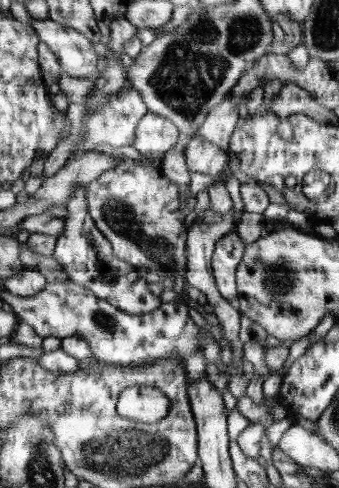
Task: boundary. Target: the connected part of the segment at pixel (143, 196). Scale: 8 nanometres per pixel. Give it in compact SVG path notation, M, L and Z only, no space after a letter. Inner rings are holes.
M165 152L162 154L161 159L162 163L157 167L151 166L151 162L147 162L146 165L137 164L134 160L124 159L116 168L112 168L112 170L106 170L106 172L102 172L102 176L98 176L90 184L87 188L88 193L86 193L86 202L88 202L88 211L92 220L95 222L95 225L98 227L98 230L102 232L104 238L110 242L111 247L114 250L114 255L118 257L118 259L130 263L130 265L137 266L143 273L150 272L156 273L160 280L162 281L165 277L173 277L175 279L176 276L186 273L188 266L188 259L186 258L186 229L184 228L184 214L180 212L180 190L178 190L178 186L176 184L172 184L170 180L163 174L163 160L165 158Z

